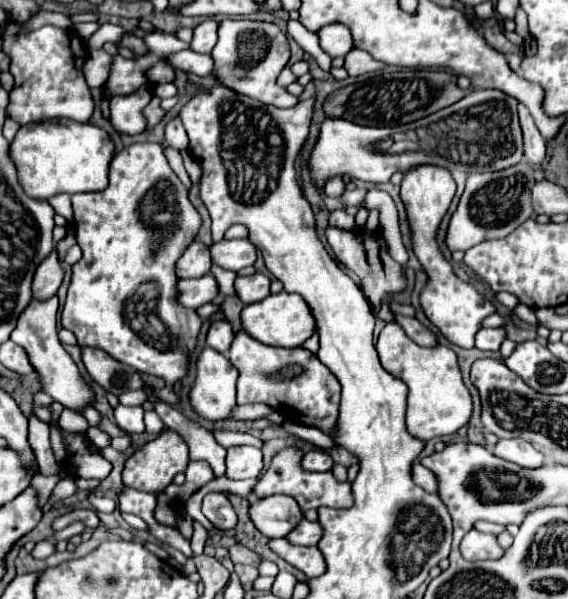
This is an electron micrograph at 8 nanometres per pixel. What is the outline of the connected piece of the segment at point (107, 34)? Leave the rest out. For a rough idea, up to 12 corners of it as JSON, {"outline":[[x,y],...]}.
{"outline":[[105,23],[85,41],[88,50],[112,42],[118,48],[127,31]]}

